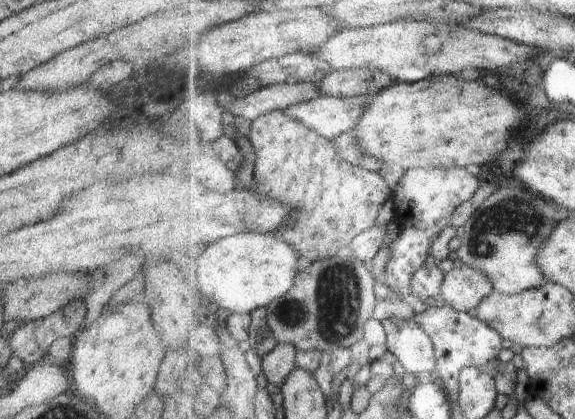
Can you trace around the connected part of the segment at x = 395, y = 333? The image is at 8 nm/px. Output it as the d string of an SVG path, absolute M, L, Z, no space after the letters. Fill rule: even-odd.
M390 317L384 319L386 347L397 357L404 369L418 375L435 375L437 353L432 337L416 318Z

